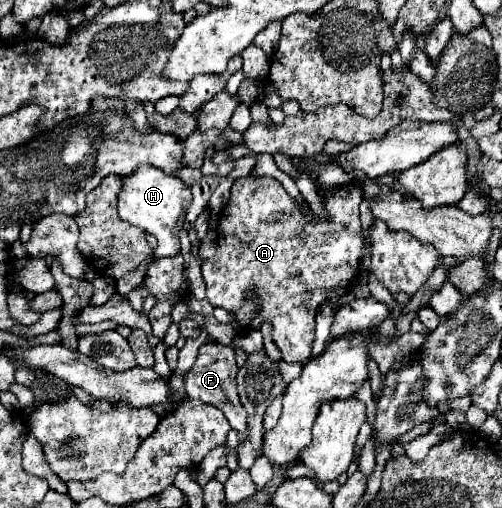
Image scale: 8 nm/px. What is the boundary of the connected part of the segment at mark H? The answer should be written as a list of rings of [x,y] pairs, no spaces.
[[[139,165],[133,171],[133,177],[123,179],[123,191],[119,193],[119,217],[139,229],[145,229],[157,239],[157,249],[149,261],[145,261],[145,269],[139,269],[137,273],[129,273],[129,277],[121,277],[117,281],[117,293],[121,297],[127,297],[133,287],[143,283],[147,265],[153,259],[159,257],[171,257],[173,253],[179,251],[179,227],[183,227],[185,213],[191,205],[191,189],[179,179],[179,177],[169,177],[165,171],[153,167],[153,165]]]

